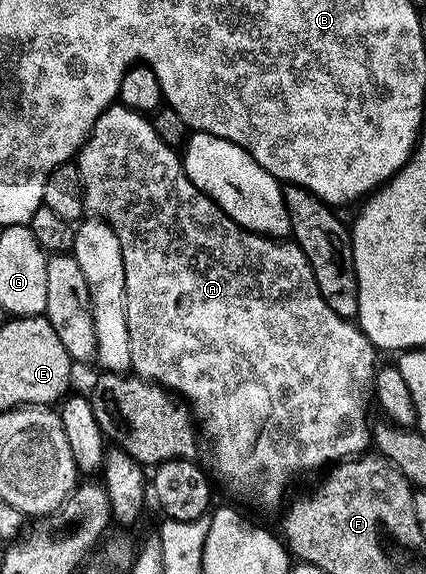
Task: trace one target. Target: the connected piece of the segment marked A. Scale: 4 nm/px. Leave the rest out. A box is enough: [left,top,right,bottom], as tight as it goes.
[76,103,376,505]

